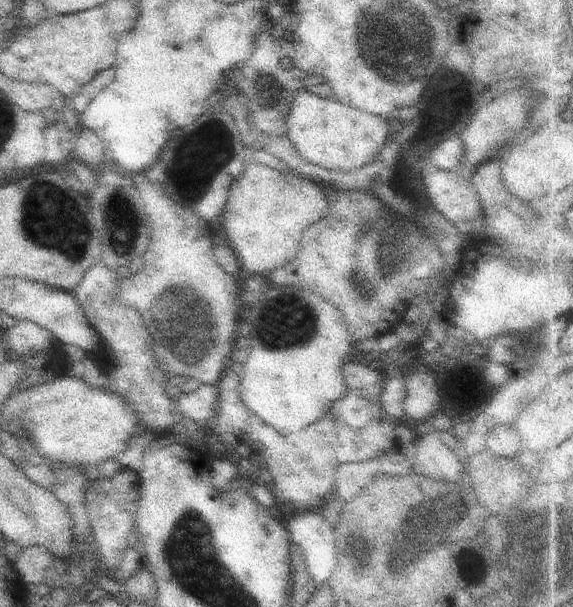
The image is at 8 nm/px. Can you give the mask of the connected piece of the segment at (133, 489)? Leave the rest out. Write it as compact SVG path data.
M122 468L120 473L114 474L113 478L105 478L101 474L96 484L90 483L86 496L86 507L103 567L117 570L123 562L123 556L129 548L127 536L131 534L137 524L140 490L139 473L126 468Z

